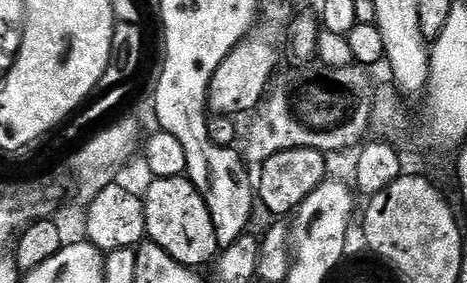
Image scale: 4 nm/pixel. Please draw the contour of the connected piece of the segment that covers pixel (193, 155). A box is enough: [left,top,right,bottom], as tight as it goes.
[185,122,257,249]

